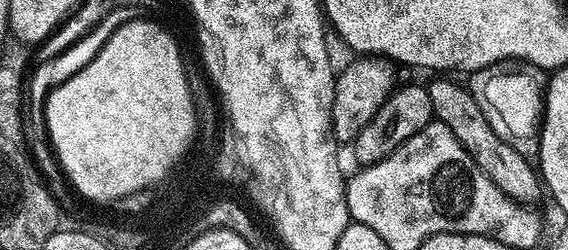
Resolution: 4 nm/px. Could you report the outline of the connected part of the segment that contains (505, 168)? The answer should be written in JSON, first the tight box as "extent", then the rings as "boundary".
{"extent":[427,78,542,205],"boundary":[[[436,78],[433,84],[427,85],[433,117],[439,123],[446,125],[450,134],[458,138],[458,142],[462,142],[470,158],[474,158],[477,166],[488,175],[490,182],[494,182],[494,186],[498,186],[498,190],[502,190],[502,194],[517,200],[519,204],[535,205],[534,202],[539,198],[540,192],[542,196],[542,177],[534,167],[533,161],[518,154],[513,146],[507,145],[490,128],[489,122],[486,122],[486,114],[482,114],[478,102],[467,87],[463,83],[455,84],[452,80],[455,79]]]}

